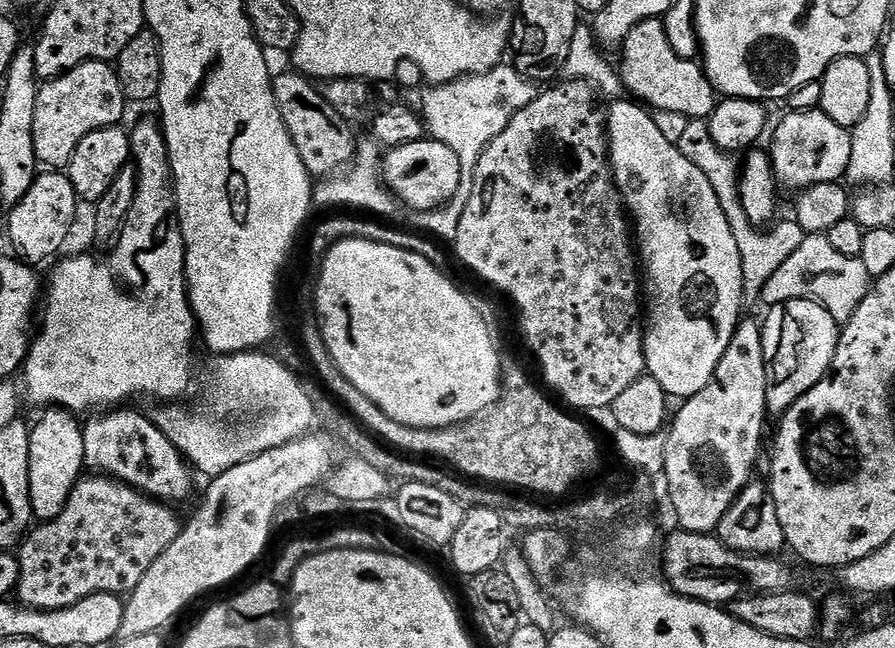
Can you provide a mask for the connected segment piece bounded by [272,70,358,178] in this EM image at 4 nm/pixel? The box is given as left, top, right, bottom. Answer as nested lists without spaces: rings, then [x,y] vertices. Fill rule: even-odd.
[[[291,71],[284,72],[281,76],[277,75],[272,82],[274,98],[282,114],[282,122],[286,122],[286,130],[309,176],[313,178],[331,177],[339,173],[357,155],[358,140],[352,137],[353,129],[341,118],[338,110],[334,110],[334,106],[326,102],[323,93],[315,88],[317,85],[299,71]]]

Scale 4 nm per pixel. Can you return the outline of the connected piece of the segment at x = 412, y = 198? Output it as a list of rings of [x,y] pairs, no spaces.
[[[425,138],[391,149],[385,156],[388,157],[382,160],[382,183],[405,209],[426,212],[454,198],[459,184],[459,162],[454,151],[442,142]]]

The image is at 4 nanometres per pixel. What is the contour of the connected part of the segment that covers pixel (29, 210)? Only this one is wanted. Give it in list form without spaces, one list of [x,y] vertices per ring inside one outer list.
[[[58,170],[39,173],[24,198],[11,207],[8,220],[8,236],[11,251],[17,259],[33,266],[40,266],[66,242],[80,206],[80,199],[68,176]]]

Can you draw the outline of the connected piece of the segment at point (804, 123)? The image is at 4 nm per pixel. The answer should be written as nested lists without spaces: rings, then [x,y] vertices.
[[[819,110],[787,113],[789,116],[771,133],[770,155],[776,183],[781,189],[803,190],[819,184],[837,183],[847,173],[850,162],[851,135],[849,129],[838,126],[828,115]]]

